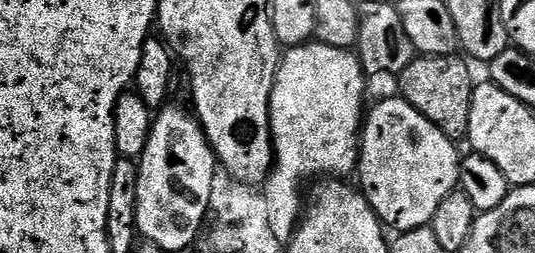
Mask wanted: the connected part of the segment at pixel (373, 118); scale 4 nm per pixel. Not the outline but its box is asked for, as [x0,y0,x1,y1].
[359,95,462,233]

